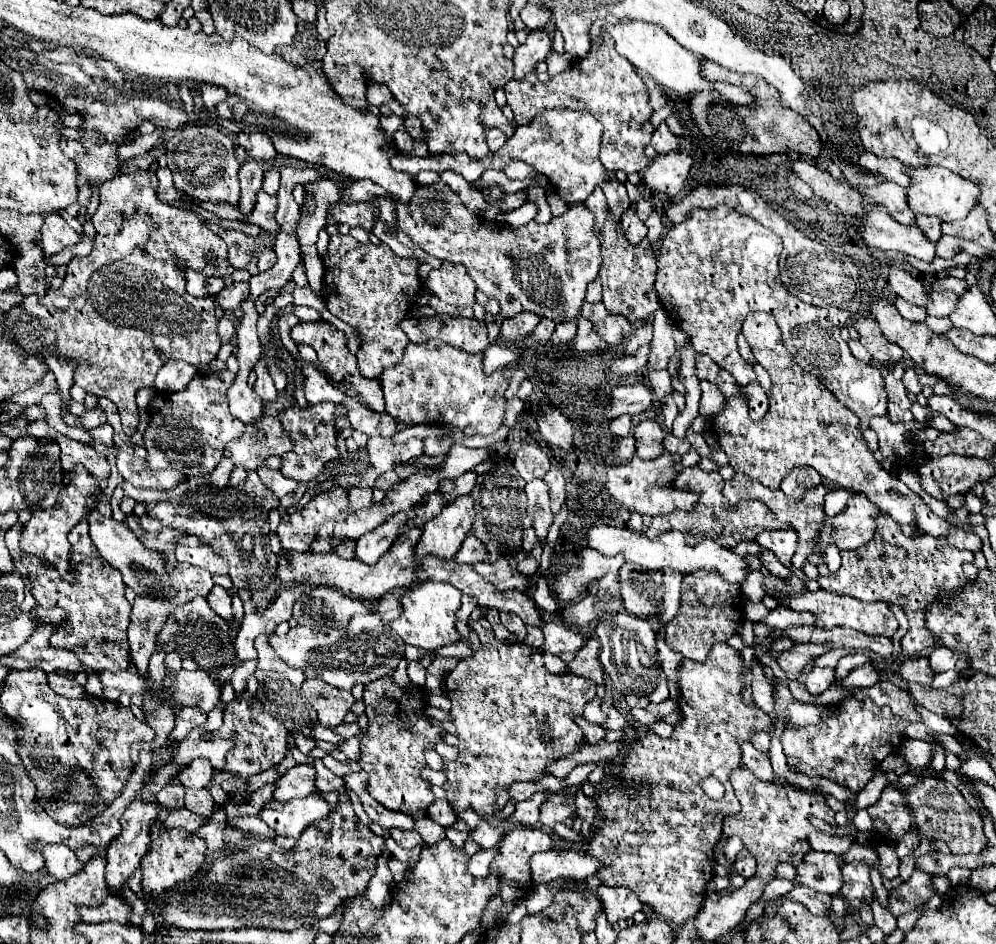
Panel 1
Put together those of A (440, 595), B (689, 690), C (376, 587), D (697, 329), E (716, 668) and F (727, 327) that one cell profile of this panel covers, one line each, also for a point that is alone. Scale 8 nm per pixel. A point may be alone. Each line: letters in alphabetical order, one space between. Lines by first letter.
A
B E
C
D F

